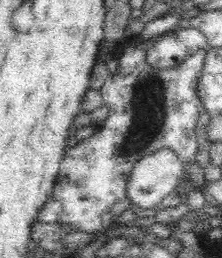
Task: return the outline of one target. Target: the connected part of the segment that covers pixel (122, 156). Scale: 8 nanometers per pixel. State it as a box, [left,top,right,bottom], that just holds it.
[37,45,206,234]

